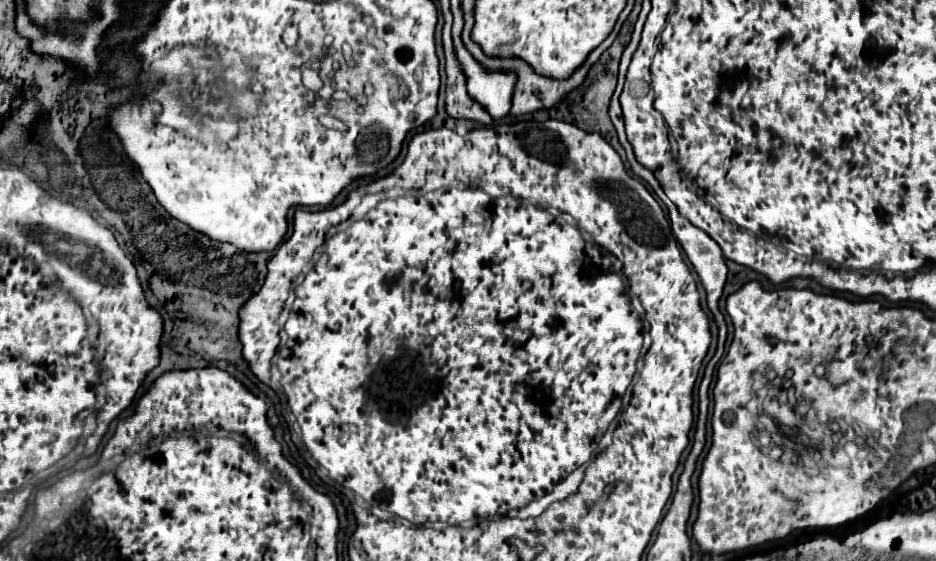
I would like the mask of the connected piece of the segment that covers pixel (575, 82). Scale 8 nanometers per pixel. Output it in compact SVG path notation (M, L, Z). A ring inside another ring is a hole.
M514 59L514 63L510 67L516 67L516 71L518 71L516 87L514 87L514 95L512 95L512 109L510 109L512 117L542 111L542 109L552 109L552 107L564 103L568 93L578 89L588 75L588 67L582 67L568 81L552 81L552 79L544 79L544 77L536 75L520 59Z

